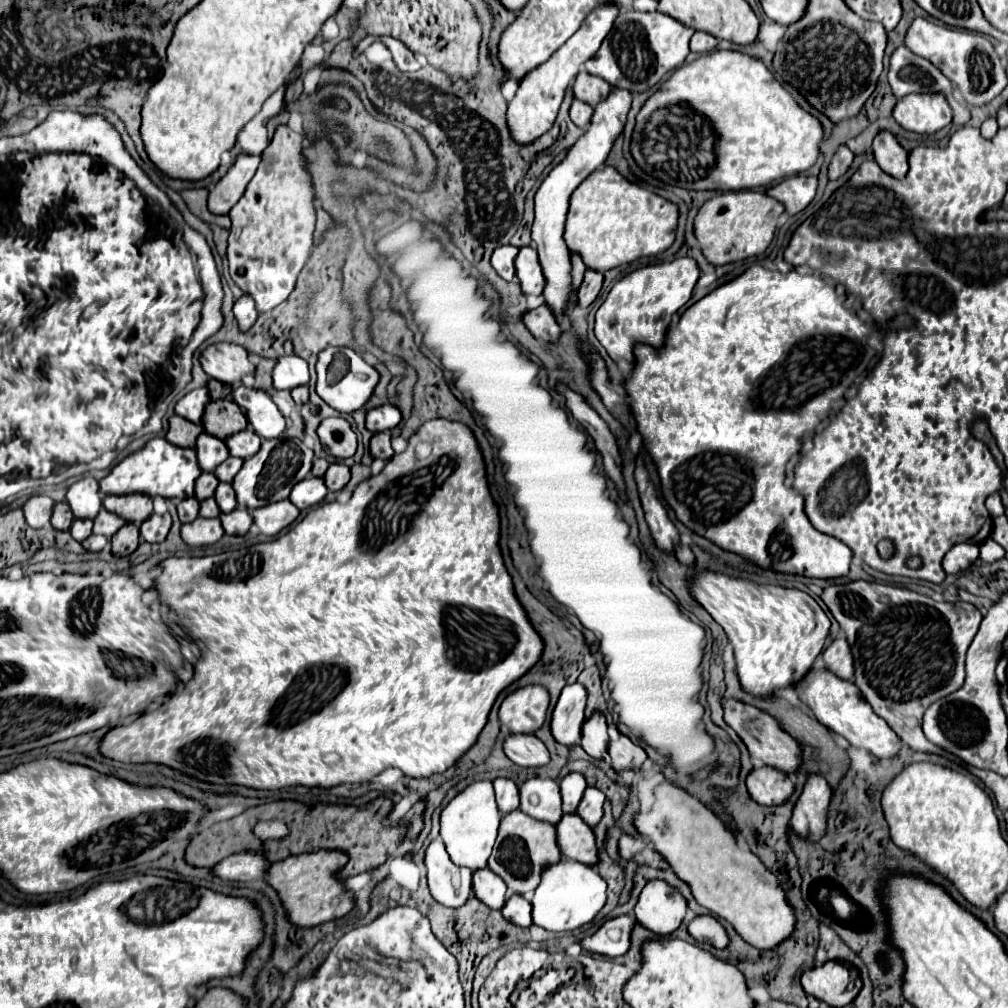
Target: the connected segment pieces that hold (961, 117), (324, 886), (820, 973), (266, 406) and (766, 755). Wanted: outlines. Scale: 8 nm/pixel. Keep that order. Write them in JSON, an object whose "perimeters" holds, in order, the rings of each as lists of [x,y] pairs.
{"perimeters":[[[[900,46],[892,52],[888,82],[890,82],[892,94],[898,100],[912,92],[944,92],[954,110],[952,124],[964,126],[970,120],[970,110],[952,98],[952,82],[934,64],[916,56],[906,46]]],[[[318,850],[312,854],[288,856],[286,860],[270,864],[264,880],[278,892],[288,922],[298,928],[312,928],[342,918],[352,910],[354,906],[352,896],[344,890],[344,884],[334,876],[346,862],[348,856],[338,850]]],[[[824,962],[800,976],[800,984],[806,994],[830,1006],[844,1006],[856,998],[862,988],[862,980],[856,970],[846,968],[842,962]]],[[[236,386],[236,388],[232,388],[230,396],[246,412],[246,418],[250,420],[250,424],[258,436],[278,438],[284,432],[284,428],[286,428],[284,416],[264,390]]],[[[724,698],[722,708],[724,708],[724,722],[742,738],[754,766],[758,762],[758,764],[766,764],[772,768],[780,768],[784,772],[794,772],[798,768],[800,748],[798,748],[796,740],[780,728],[778,720],[774,720],[766,712],[762,712],[750,704],[744,704],[740,700],[734,700],[734,698]]]]}

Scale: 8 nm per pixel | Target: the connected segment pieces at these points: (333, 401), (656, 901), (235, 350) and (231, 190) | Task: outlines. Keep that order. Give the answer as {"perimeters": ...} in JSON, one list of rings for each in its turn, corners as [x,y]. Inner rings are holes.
{"perimeters":[[[[326,348],[324,352],[320,352],[318,356],[318,364],[316,364],[316,374],[318,374],[318,380],[316,380],[316,394],[328,404],[332,406],[334,410],[338,412],[354,412],[358,408],[362,408],[366,404],[366,400],[370,398],[374,386],[378,384],[378,372],[368,366],[362,356],[358,356],[352,348]],[[366,376],[366,378],[362,378]]],[[[650,880],[634,906],[634,914],[642,926],[658,936],[674,932],[688,912],[688,902],[682,892],[664,880]]],[[[210,344],[202,350],[200,354],[200,364],[202,364],[202,370],[210,376],[210,378],[216,378],[224,384],[236,384],[242,380],[244,374],[254,374],[254,364],[248,360],[248,352],[238,346],[238,344]]],[[[248,154],[238,156],[236,164],[228,170],[228,174],[210,190],[208,210],[212,214],[228,214],[232,206],[242,198],[258,164],[260,156],[248,156]]]]}

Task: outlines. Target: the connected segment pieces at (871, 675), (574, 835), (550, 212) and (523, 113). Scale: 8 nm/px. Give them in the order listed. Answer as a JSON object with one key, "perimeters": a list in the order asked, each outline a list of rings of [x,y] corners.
{"perimeters":[[[[854,580],[848,584],[834,584],[824,588],[822,596],[824,604],[844,630],[852,656],[854,656],[854,684],[860,688],[864,700],[872,706],[872,710],[886,720],[886,724],[896,732],[896,736],[906,742],[912,750],[920,752],[932,752],[932,754],[944,754],[936,744],[926,740],[922,734],[922,728],[918,724],[922,722],[922,716],[926,708],[948,696],[950,692],[956,692],[964,682],[964,658],[966,650],[972,642],[972,638],[978,632],[982,614],[970,606],[970,604],[948,604],[948,602],[934,602],[932,598],[912,592],[908,588],[898,586],[886,586],[866,580]]],[[[564,814],[560,822],[556,824],[556,840],[560,852],[570,858],[584,864],[594,866],[598,862],[596,856],[596,840],[592,828],[580,820],[578,814]]],[[[614,88],[610,92],[610,96],[594,108],[594,116],[592,116],[592,122],[590,122],[586,134],[568,150],[568,156],[544,178],[544,182],[540,184],[540,188],[536,192],[536,218],[532,224],[532,240],[538,250],[540,264],[542,264],[544,278],[546,278],[544,300],[546,300],[546,306],[556,316],[556,322],[564,330],[570,328],[570,320],[566,316],[566,306],[568,306],[570,294],[574,292],[572,276],[570,276],[570,272],[572,272],[570,252],[562,238],[564,222],[566,222],[566,214],[568,214],[568,202],[570,202],[574,188],[578,188],[584,178],[588,178],[594,170],[598,170],[604,164],[614,140],[618,138],[618,134],[622,132],[622,128],[626,124],[626,114],[630,110],[630,104],[632,104],[632,92]]],[[[604,4],[604,6],[596,8],[596,12],[592,12],[588,16],[588,20],[584,20],[580,30],[556,54],[552,54],[548,62],[544,62],[538,68],[534,68],[520,82],[520,86],[516,90],[516,96],[508,104],[508,112],[506,112],[506,124],[508,124],[508,130],[510,130],[510,138],[516,144],[522,144],[522,146],[532,144],[544,132],[548,132],[552,128],[552,124],[556,120],[556,114],[560,110],[560,104],[564,100],[566,88],[576,78],[580,66],[598,52],[602,40],[606,38],[606,34],[612,28],[616,16],[618,16],[618,8],[612,8],[612,4]]]]}

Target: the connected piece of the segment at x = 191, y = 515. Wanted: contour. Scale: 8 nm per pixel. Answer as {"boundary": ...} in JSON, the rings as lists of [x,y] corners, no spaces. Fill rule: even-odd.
{"boundary":[[[184,498],[178,504],[178,518],[180,518],[180,522],[196,520],[198,518],[198,508],[200,508],[200,502],[196,498]]]}

